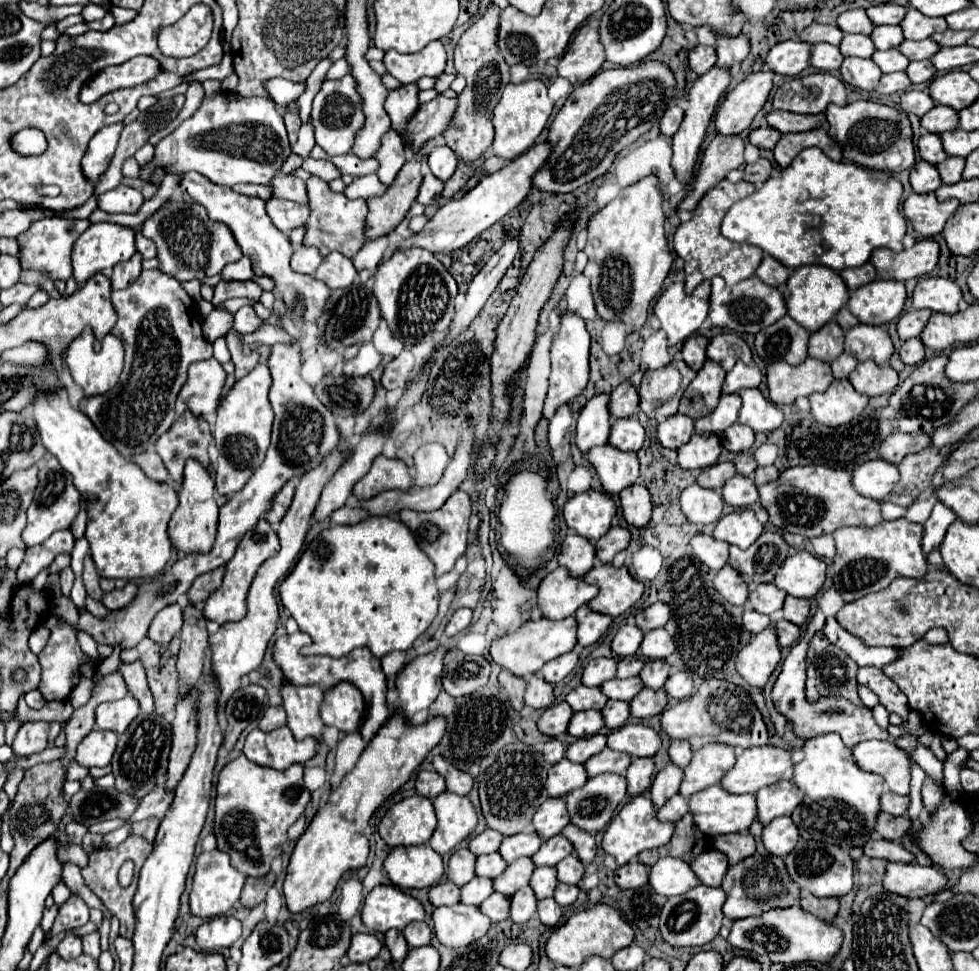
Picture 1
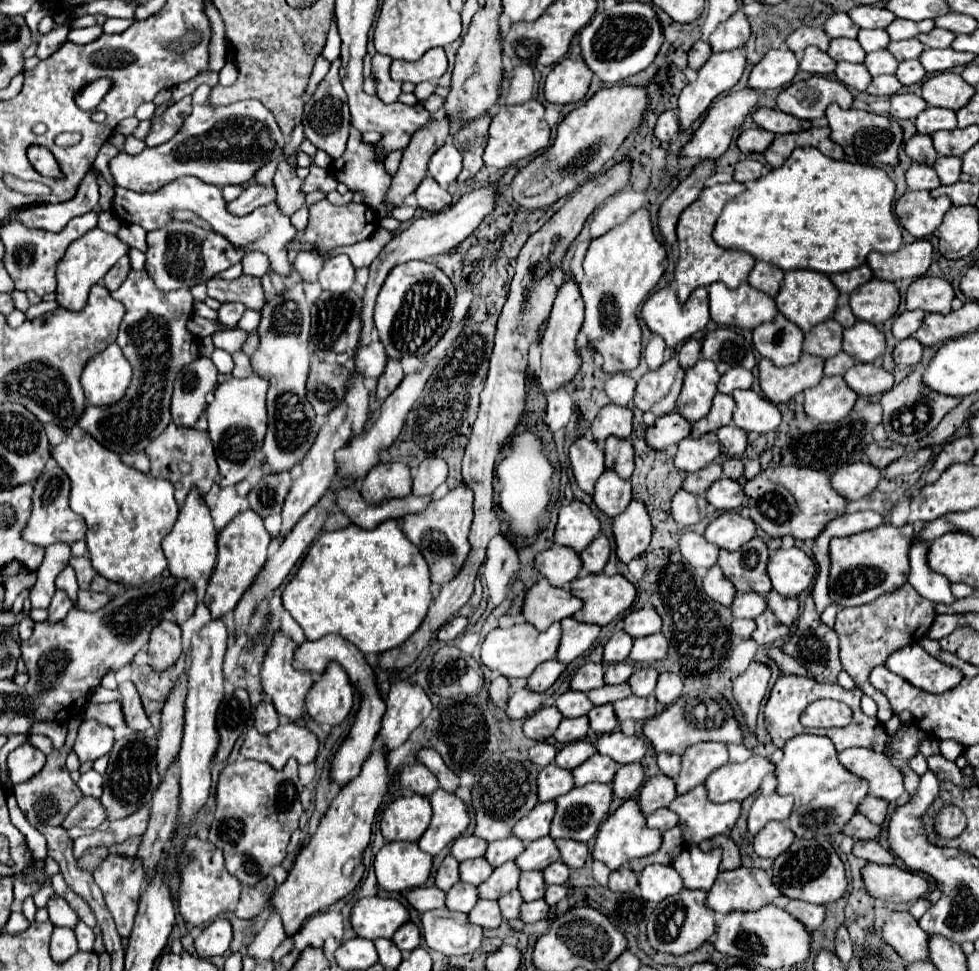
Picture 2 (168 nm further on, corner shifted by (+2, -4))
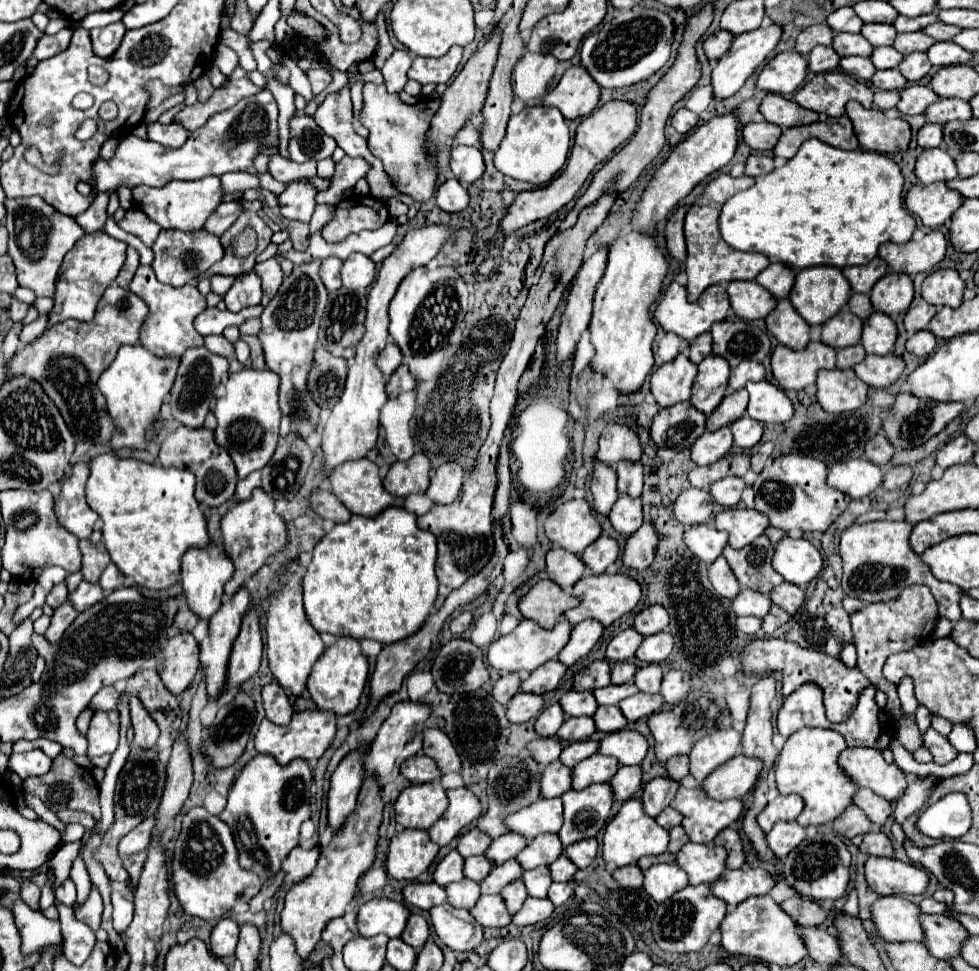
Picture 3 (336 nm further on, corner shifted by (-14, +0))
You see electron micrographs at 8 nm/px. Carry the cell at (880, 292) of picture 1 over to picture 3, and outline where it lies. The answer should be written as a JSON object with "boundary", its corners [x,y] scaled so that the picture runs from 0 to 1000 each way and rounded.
{"boundary":[[[905,281],[889,300],[889,312],[905,324],[923,322],[934,308],[934,294],[925,281]]]}

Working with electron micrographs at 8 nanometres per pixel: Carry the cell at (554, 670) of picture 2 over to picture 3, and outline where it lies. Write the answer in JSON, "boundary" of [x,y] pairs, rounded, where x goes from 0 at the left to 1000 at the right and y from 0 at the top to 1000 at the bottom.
{"boundary":[[[564,679],[556,685],[552,685],[552,689],[543,691],[541,697],[537,701],[533,701],[533,712],[539,712],[539,714],[547,714],[547,716],[556,716],[560,712],[566,712],[572,703],[572,699],[576,697],[578,693],[578,687]]]}

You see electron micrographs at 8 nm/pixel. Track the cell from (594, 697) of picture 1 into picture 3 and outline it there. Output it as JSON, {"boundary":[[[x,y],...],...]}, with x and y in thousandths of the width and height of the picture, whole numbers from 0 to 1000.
{"boundary":[[[580,712],[572,720],[572,728],[578,738],[592,738],[592,736],[607,736],[609,732],[609,720],[603,712]]]}

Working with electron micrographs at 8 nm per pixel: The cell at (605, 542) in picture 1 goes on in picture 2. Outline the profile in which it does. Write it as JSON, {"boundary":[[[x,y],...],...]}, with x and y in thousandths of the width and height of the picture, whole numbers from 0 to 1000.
{"boundary":[[[617,551],[609,553],[609,555],[592,570],[592,574],[594,574],[594,578],[597,578],[597,588],[601,588],[601,590],[615,590],[617,584],[619,584],[619,580],[621,580],[623,567],[625,567],[623,557],[621,557]]]}

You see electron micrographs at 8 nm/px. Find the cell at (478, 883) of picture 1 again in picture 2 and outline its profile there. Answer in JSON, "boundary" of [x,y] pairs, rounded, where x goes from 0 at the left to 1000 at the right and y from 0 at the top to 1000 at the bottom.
{"boundary":[[[474,907],[466,909],[458,920],[456,920],[456,934],[460,938],[472,938],[472,940],[480,940],[480,936],[486,932],[486,928],[490,926],[486,920],[486,911],[478,911]]]}

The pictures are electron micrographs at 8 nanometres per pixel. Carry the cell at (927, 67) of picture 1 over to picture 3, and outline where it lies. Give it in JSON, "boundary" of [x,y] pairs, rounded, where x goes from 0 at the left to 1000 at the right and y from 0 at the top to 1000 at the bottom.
{"boundary":[[[927,55],[923,57],[923,63],[917,67],[919,75],[927,81],[927,83],[938,83],[942,81],[948,73],[950,73],[950,63],[946,59],[946,55]]]}

